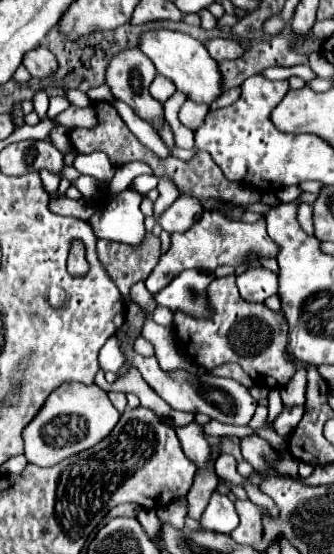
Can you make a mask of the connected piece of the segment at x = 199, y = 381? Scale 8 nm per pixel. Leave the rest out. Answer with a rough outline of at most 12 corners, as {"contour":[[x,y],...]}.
{"contour":[[129,303],[125,361],[173,409],[249,425],[257,401],[229,377],[161,371],[133,343],[145,323]]}

